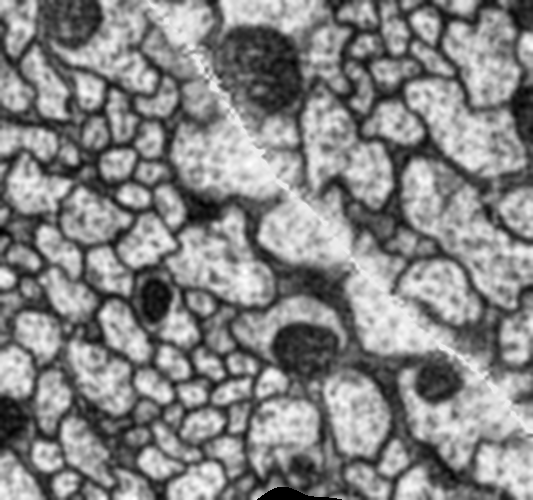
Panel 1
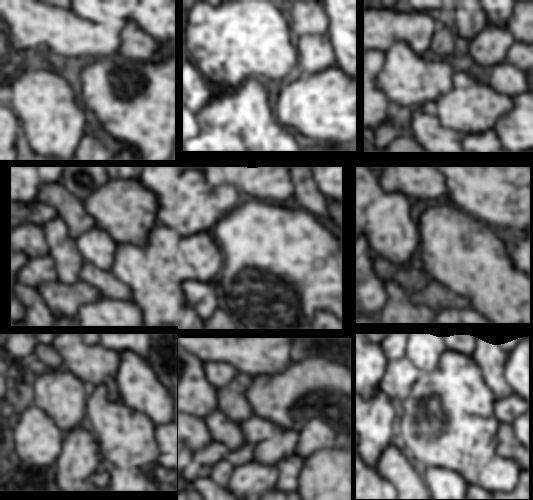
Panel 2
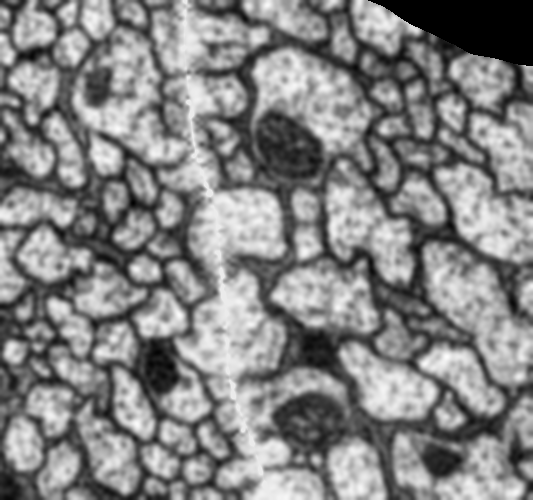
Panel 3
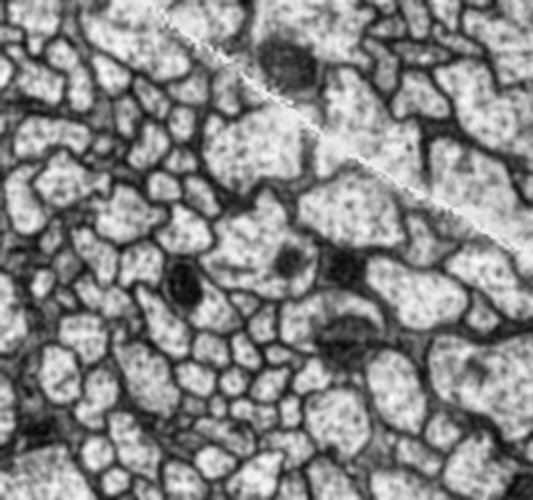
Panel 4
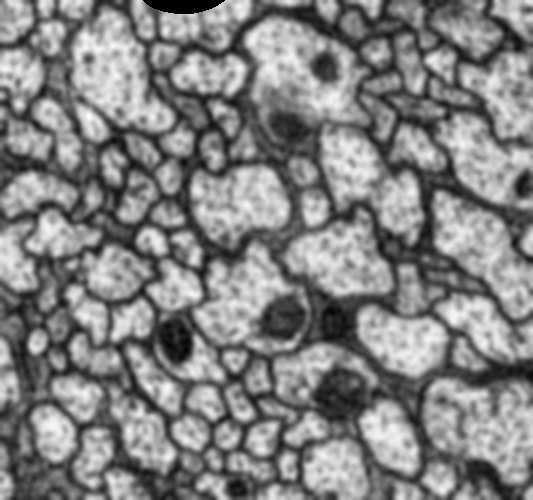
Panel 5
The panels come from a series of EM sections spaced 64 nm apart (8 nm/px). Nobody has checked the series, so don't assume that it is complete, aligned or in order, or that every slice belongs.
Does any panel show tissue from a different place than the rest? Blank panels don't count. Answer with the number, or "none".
none

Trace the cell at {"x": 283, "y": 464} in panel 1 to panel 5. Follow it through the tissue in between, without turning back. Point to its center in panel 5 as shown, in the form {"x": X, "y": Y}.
{"x": 337, "y": 467}

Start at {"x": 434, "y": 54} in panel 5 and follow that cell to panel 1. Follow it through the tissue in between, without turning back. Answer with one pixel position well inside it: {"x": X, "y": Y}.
{"x": 427, "y": 23}

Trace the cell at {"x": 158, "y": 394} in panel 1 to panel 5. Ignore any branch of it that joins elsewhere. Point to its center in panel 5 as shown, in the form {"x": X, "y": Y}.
{"x": 192, "y": 434}

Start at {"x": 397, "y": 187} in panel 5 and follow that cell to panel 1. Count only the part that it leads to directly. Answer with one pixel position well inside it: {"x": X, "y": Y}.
{"x": 331, "y": 140}

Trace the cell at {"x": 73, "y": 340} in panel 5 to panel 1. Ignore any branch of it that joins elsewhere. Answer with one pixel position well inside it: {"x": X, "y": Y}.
{"x": 76, "y": 303}

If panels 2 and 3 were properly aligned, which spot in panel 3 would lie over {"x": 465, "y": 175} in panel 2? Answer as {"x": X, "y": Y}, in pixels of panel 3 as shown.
{"x": 473, "y": 215}

